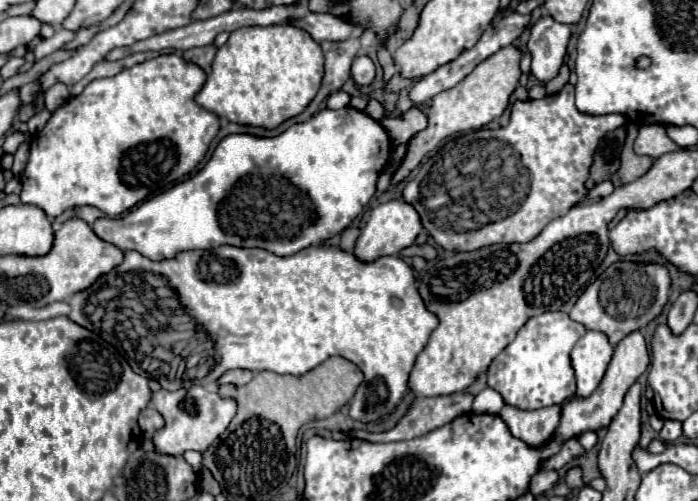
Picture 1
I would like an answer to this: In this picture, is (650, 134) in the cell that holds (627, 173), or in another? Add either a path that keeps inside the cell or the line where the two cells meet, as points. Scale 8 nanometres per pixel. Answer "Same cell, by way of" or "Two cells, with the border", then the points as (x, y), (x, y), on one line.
Two cells, with the border (640, 126), (640, 129), (638, 130), (638, 135), (634, 140), (635, 153), (640, 156), (649, 156), (654, 160)

